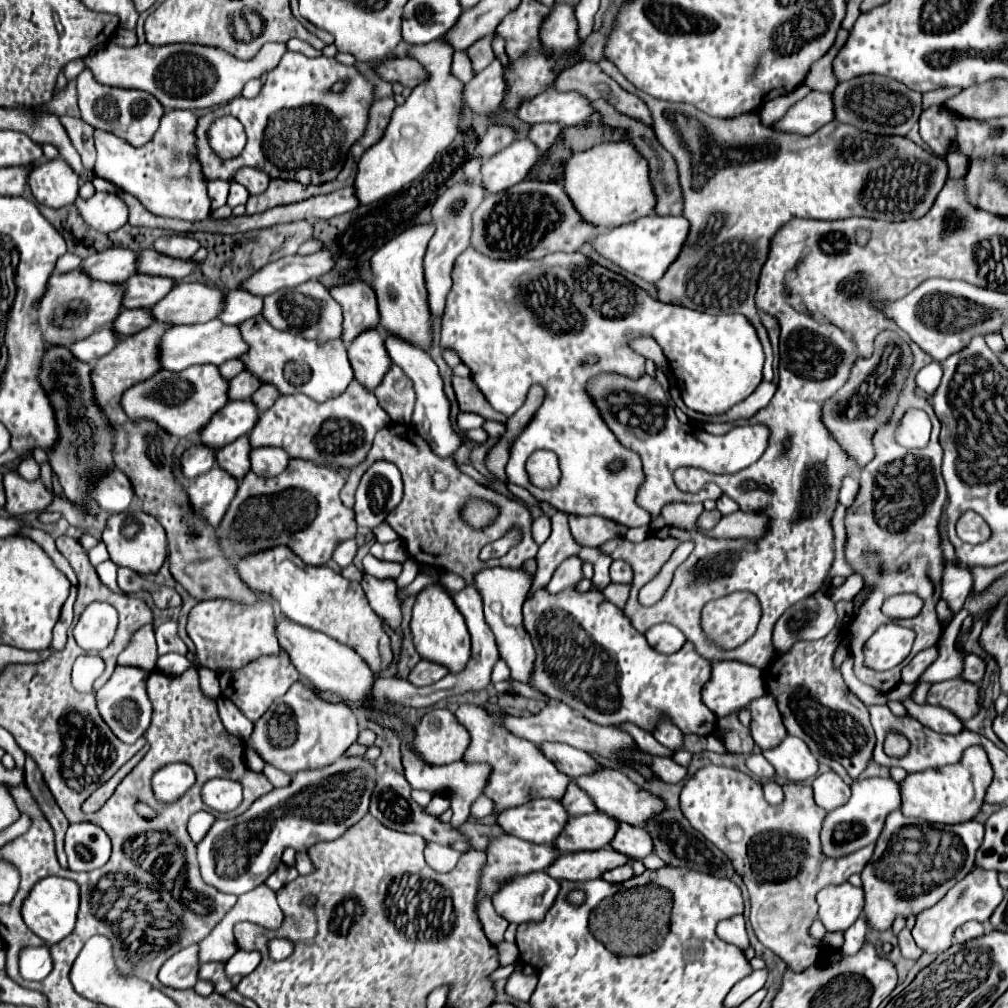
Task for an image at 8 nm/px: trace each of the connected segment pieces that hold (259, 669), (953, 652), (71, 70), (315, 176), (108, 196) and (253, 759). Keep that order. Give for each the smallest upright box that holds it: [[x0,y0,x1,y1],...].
[[231,649,299,723],[919,608,967,683],[63,59,83,81],[195,53,375,185],[75,193,128,233],[245,749,265,773]]

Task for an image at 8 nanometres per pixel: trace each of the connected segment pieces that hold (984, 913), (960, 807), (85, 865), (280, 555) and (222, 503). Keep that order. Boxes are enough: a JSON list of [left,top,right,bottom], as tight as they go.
[[913,869,1003,953],[901,746,993,823],[65,823,111,871],[237,545,393,673],[187,465,239,525]]

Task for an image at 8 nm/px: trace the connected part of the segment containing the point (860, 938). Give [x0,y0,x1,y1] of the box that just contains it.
[835,915,869,955]

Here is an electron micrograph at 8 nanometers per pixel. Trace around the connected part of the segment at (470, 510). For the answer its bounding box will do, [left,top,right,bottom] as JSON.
[461,497,499,529]

